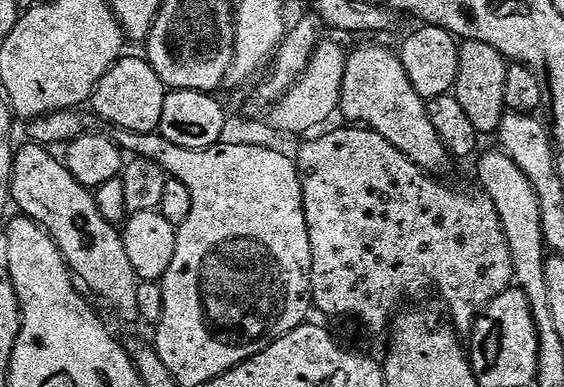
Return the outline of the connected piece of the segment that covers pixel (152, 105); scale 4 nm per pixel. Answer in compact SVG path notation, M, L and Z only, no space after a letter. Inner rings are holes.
M122 55L116 64L112 64L97 83L97 89L91 97L91 105L109 124L114 124L121 132L140 132L153 134L160 129L163 118L163 102L167 95L165 83L155 74L148 59Z

